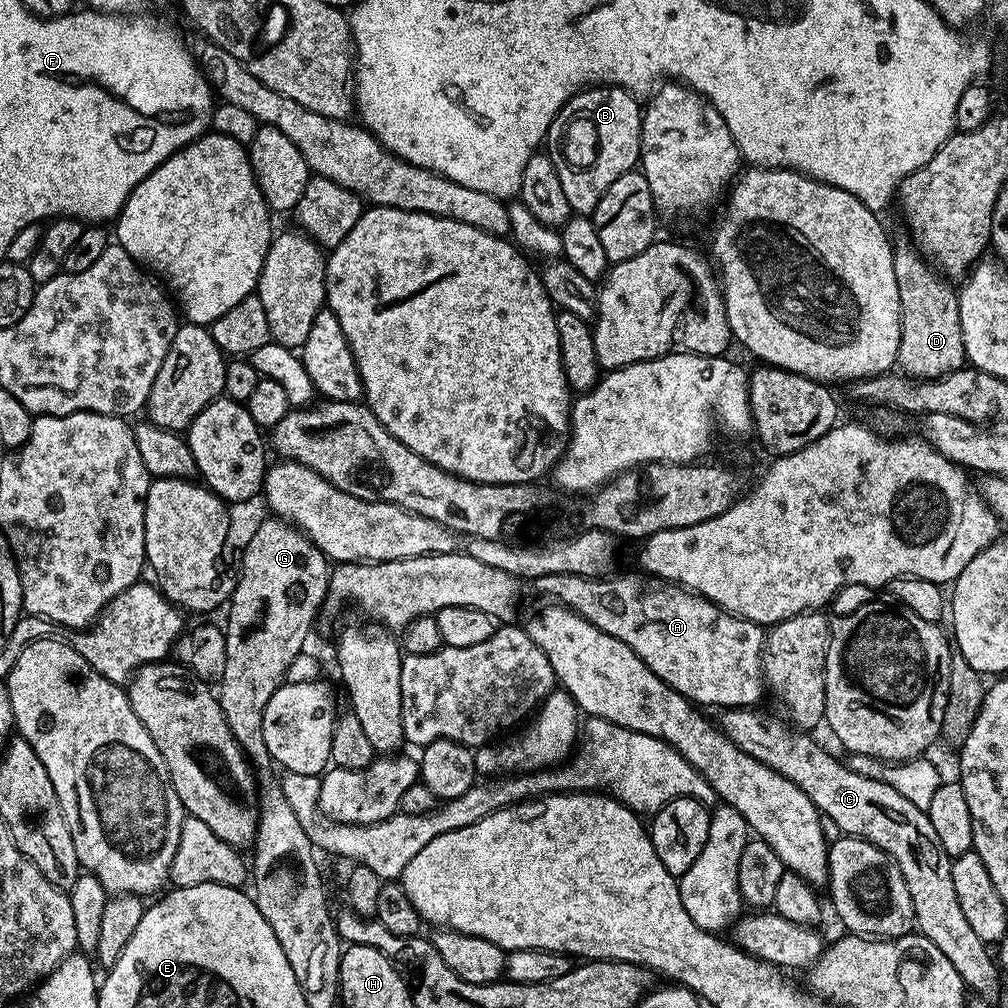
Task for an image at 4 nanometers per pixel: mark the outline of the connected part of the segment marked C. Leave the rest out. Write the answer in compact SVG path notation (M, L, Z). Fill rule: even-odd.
M751 707L730 708L719 713L718 727L724 733L726 738L730 738L730 742L734 742L734 746L738 746L746 754L750 754L750 758L754 758L758 762L762 762L766 766L770 766L778 774L782 774L782 778L790 778L790 782L794 782L794 786L798 786L798 790L802 790L806 794L806 798L810 798L810 802L814 802L817 812L821 817L833 820L841 829L839 830L846 836L858 836L861 840L869 840L871 844L876 844L883 851L892 857L892 860L898 866L898 870L902 874L902 878L906 882L906 890L910 890L910 902L914 906L914 924L918 929L919 935L930 938L930 942L934 942L934 946L938 946L938 950L942 950L942 954L946 954L946 959L950 961L950 966L954 966L954 970L958 970L958 974L962 978L965 989L971 990L975 995L980 997L991 997L991 992L996 988L996 982L1000 978L997 965L994 963L993 953L990 951L989 945L985 944L982 938L978 938L978 934L974 934L974 929L966 923L966 917L962 915L962 906L958 906L958 896L954 894L954 882L952 878L952 860L944 853L942 846L938 842L938 834L934 834L934 826L930 826L930 818L927 811L918 806L914 806L914 802L910 802L902 794L898 794L898 790L894 790L894 786L890 786L881 780L874 778L866 778L857 772L851 772L847 763L843 759L838 759L833 753L828 752L823 743L815 744L811 740L809 733L804 730L797 730L793 725L785 722L783 719L775 720L772 716L766 716L760 710L753 710Z

